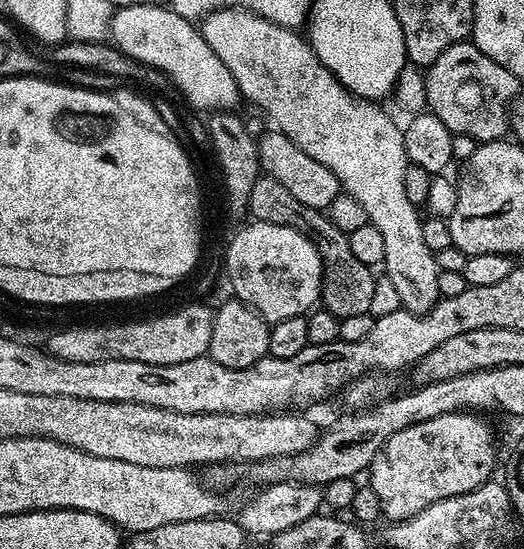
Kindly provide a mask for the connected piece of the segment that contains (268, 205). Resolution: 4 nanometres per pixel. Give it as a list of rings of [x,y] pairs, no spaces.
[[[262,174],[255,186],[251,186],[247,212],[253,220],[290,224],[313,239],[313,245],[319,250],[323,262],[320,303],[328,312],[342,317],[369,311],[371,294],[375,294],[377,285],[374,269],[355,258],[347,233],[339,230],[339,226],[335,226],[335,222],[331,222],[322,209],[303,206],[303,202],[298,202],[279,182],[275,182],[275,178]]]

